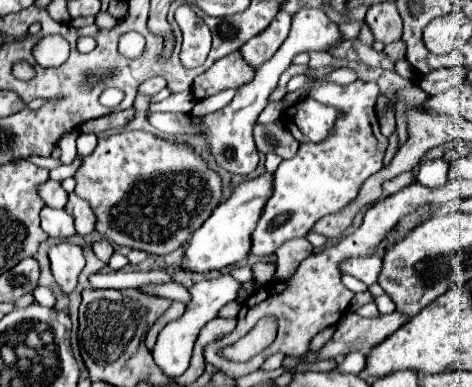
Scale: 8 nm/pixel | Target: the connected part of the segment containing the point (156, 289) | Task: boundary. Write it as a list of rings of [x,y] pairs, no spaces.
[[[162,284],[162,285],[144,285],[139,287],[140,290],[153,296],[164,296],[164,298],[172,298],[176,302],[182,302],[182,304],[188,304],[190,302],[190,292],[180,286],[180,284]]]

